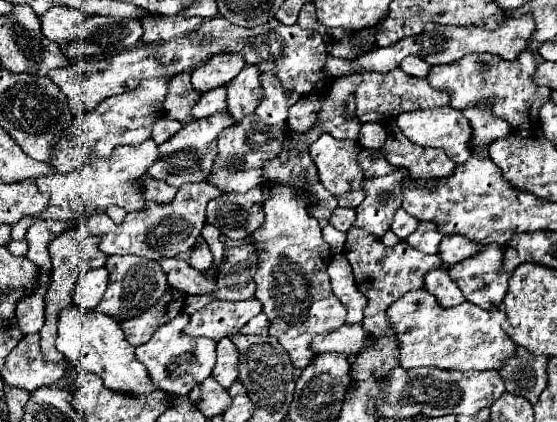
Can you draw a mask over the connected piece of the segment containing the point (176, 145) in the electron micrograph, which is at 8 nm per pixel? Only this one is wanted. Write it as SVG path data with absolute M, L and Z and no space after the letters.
M228 109L224 111L218 111L206 119L198 119L198 121L190 121L186 123L172 139L168 139L166 143L162 143L158 149L160 149L160 157L146 173L154 179L160 179L160 181L166 181L174 187L180 187L184 183L200 183L204 179L208 179L210 171L212 171L212 165L214 165L214 159L218 155L218 135L222 129L234 125L236 121L230 119L230 115L226 115Z

